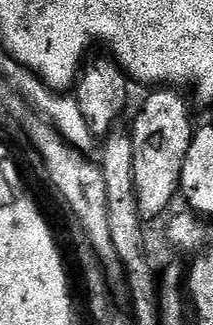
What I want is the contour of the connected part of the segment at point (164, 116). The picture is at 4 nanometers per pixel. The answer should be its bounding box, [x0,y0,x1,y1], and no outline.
[129,89,197,221]

